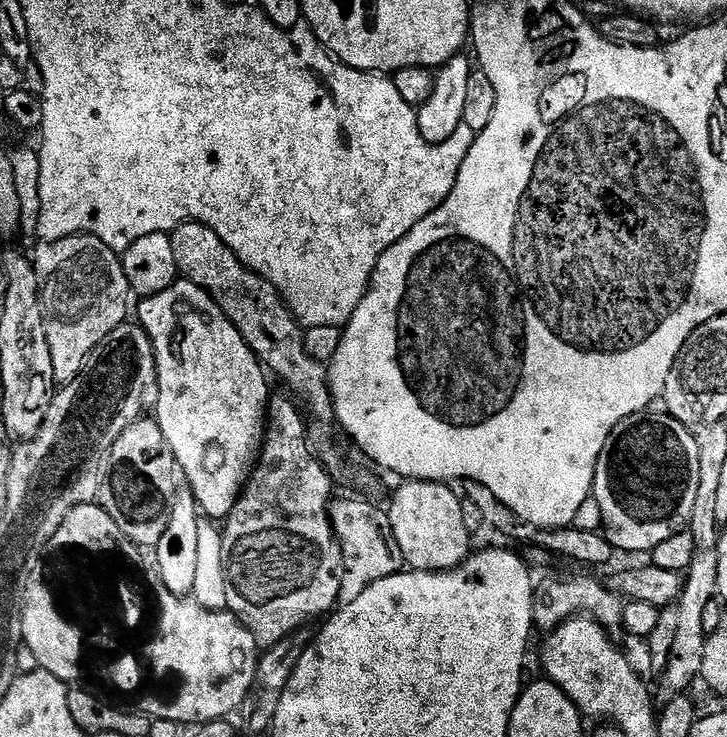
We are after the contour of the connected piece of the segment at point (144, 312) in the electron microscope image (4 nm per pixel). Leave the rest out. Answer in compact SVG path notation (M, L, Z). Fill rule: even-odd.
M183 278L177 279L176 283L166 290L162 290L153 296L143 297L139 303L140 317L138 317L138 323L150 338L152 352L156 355L156 387L158 389L158 395L154 400L154 404L156 403L156 413L154 413L156 425L162 430L162 434L166 434L166 442L170 442L170 450L174 450L177 469L182 473L183 479L184 476L188 479L185 480L187 487L191 488L199 511L213 521L223 522L234 510L236 499L240 497L244 485L247 484L249 476L252 475L252 470L256 466L264 442L265 416L270 399L270 391L268 392L269 377L266 375L266 369L256 359L256 355L250 350L250 346L246 346L242 334L238 334L238 330L229 322L226 314L222 314L220 307L210 298L210 294L206 290L194 286L194 282Z

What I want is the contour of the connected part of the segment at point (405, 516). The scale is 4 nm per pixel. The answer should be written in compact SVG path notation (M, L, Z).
M410 480L401 483L401 488L392 496L392 505L386 511L390 518L390 526L394 530L394 538L398 542L398 550L402 550L405 565L414 572L450 572L464 563L473 551L473 533L466 530L462 519L462 500L451 492L449 485L435 480Z

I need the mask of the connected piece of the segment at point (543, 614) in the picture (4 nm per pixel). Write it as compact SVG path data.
M568 576L565 580L544 580L535 585L532 594L532 623L541 633L553 632L555 628L571 620L573 616L587 616L597 620L608 631L608 636L618 646L626 640L624 631L625 601L620 593L613 592L607 583L592 576Z

